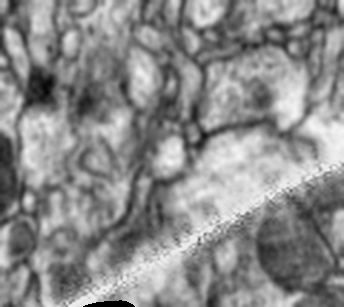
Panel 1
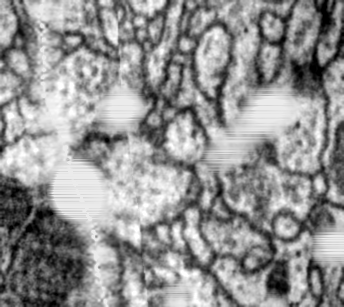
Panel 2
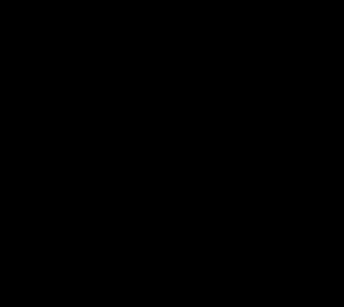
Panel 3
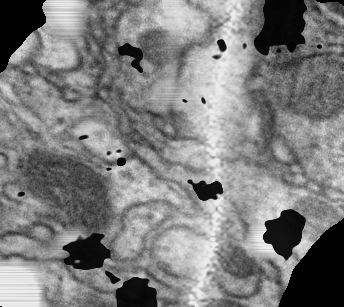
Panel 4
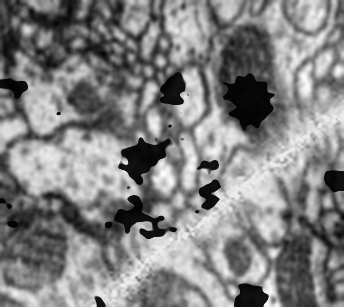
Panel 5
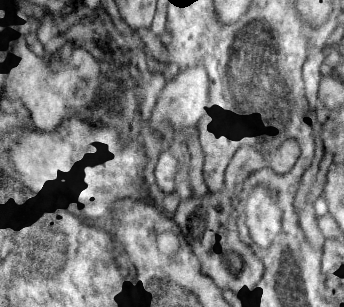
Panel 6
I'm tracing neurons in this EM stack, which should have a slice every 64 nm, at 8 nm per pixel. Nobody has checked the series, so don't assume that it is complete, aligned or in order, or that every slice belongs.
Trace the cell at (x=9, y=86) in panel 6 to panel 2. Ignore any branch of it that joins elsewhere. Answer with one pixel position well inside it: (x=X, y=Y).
(x=88, y=95)

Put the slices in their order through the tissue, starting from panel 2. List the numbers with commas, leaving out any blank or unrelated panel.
2, 1, 4, 5, 6

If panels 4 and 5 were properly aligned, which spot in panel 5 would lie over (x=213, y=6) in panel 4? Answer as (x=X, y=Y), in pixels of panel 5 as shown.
(x=25, y=129)

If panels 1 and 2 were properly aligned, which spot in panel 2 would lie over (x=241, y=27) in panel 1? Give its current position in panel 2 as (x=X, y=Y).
(x=109, y=35)

